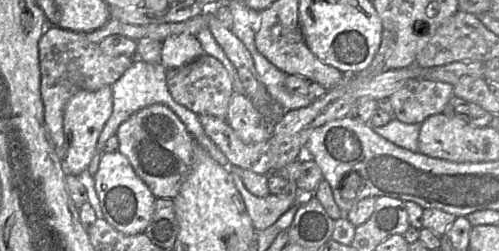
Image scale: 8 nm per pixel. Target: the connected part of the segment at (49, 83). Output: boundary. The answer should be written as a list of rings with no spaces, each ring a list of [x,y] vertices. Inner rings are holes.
[[[48,28],[38,42],[40,66],[40,95],[44,107],[44,120],[61,162],[65,156],[65,134],[63,128],[64,108],[69,99],[80,90],[96,91],[103,86],[112,86],[131,66],[135,56],[108,56],[98,43],[89,41],[84,33]]]

